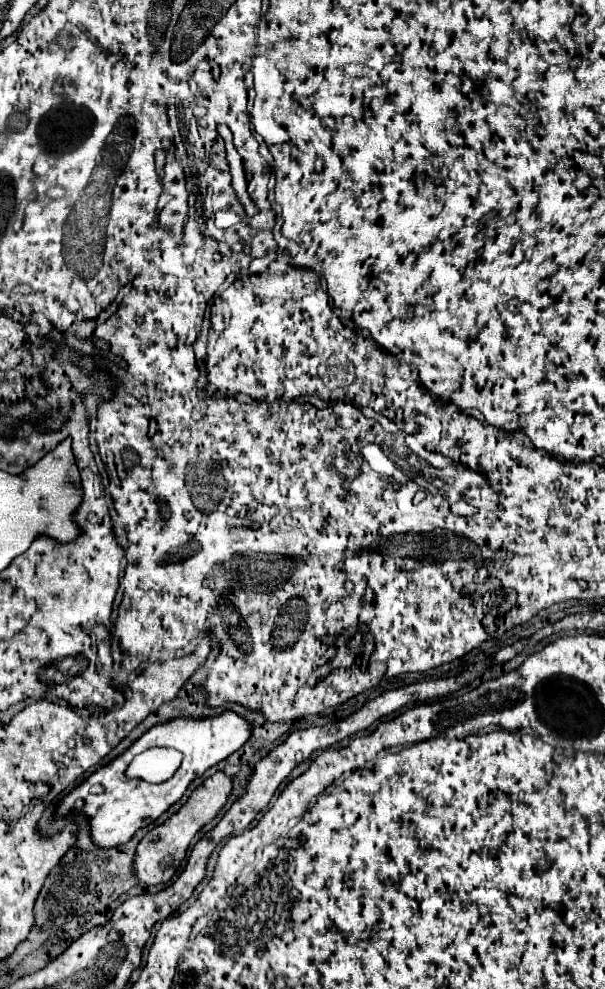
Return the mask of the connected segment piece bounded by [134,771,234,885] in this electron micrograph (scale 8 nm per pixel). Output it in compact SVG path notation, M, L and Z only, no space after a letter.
M216 771L210 779L206 779L198 789L192 791L188 801L182 805L182 809L176 815L172 815L166 823L154 827L150 833L144 835L144 839L140 841L136 849L136 857L134 857L134 871L140 883L160 885L160 883L168 883L174 877L176 869L186 857L186 849L192 837L218 815L218 811L226 805L232 793L232 787L234 787L234 777L224 771Z

